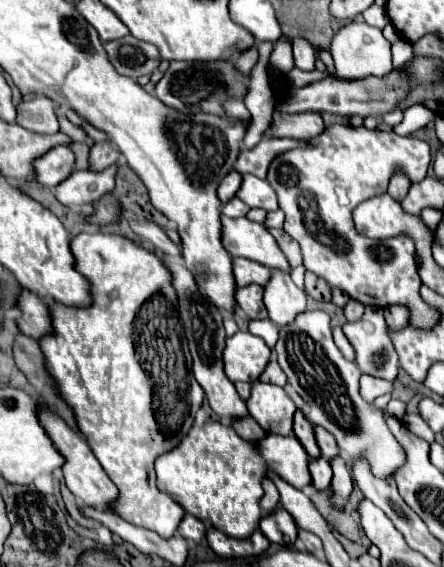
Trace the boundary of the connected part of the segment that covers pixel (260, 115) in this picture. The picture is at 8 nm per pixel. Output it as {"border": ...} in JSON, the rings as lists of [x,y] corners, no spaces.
{"border":[[[259,43],[259,59],[249,74],[249,91],[245,105],[251,113],[251,123],[246,132],[245,147],[251,149],[261,141],[261,135],[269,127],[275,109],[275,96],[269,85],[267,64],[273,43]]]}

